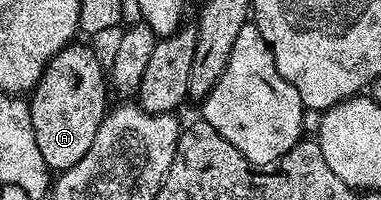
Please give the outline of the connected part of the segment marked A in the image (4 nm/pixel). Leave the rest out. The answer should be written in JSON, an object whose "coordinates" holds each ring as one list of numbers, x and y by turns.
{"coordinates":[[74,43,63,47,63,51,51,59,28,98,35,143,49,170,69,169,90,150,107,114,105,89,107,93,107,69,99,63,88,44]]}

